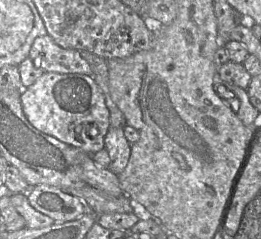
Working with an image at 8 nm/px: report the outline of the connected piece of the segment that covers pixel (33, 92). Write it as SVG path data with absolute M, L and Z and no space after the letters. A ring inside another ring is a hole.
M44 72L31 86L21 90L20 99L27 120L40 132L80 148L89 155L105 148L104 138L110 127L110 113L104 95L90 75Z

